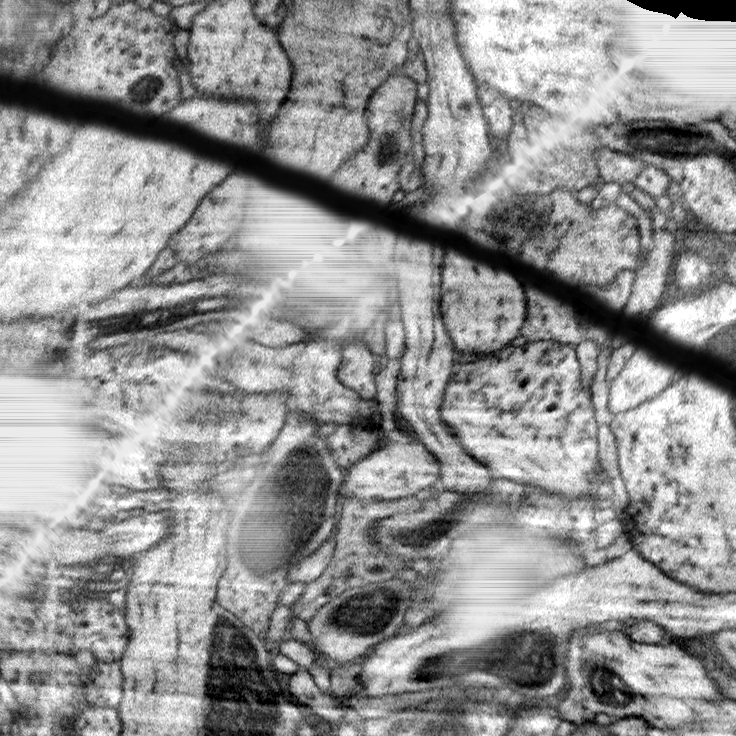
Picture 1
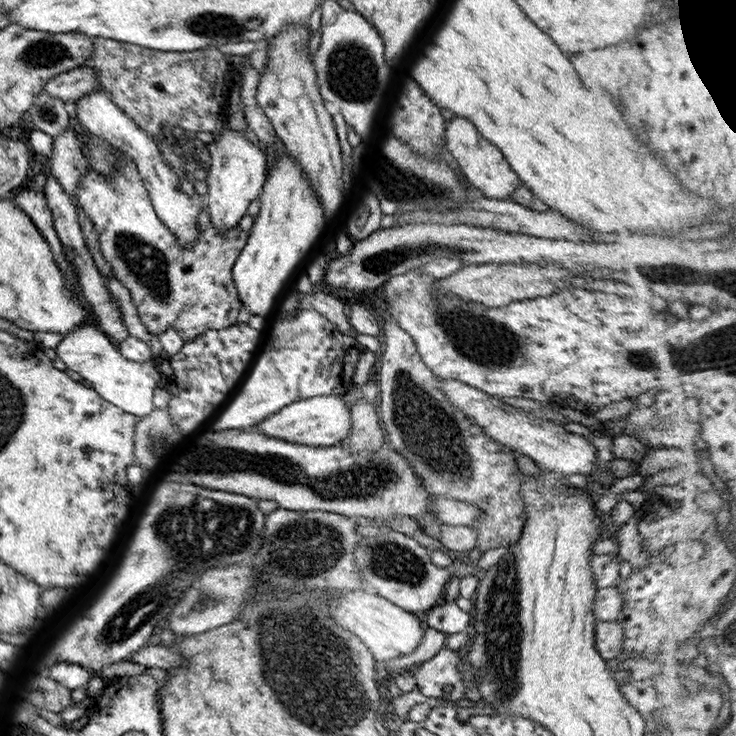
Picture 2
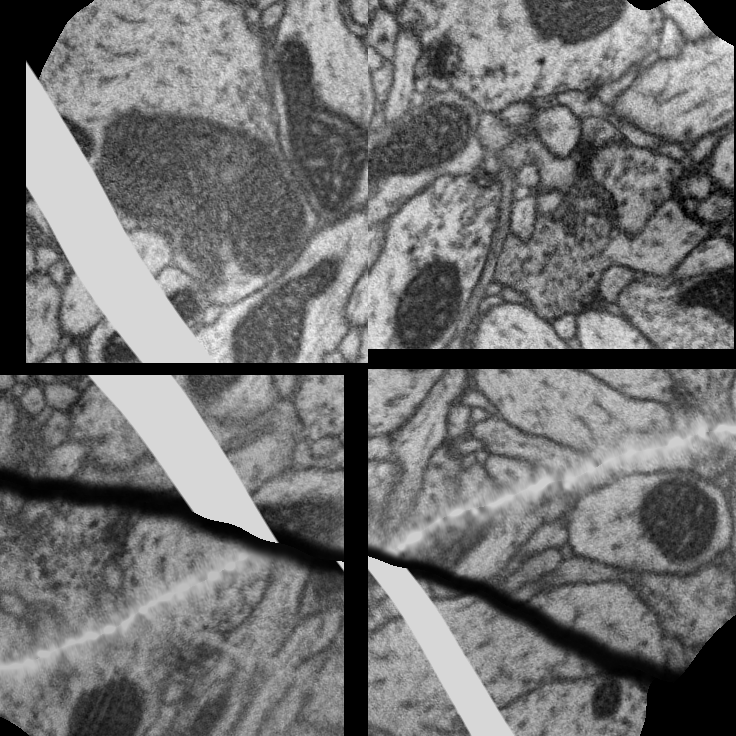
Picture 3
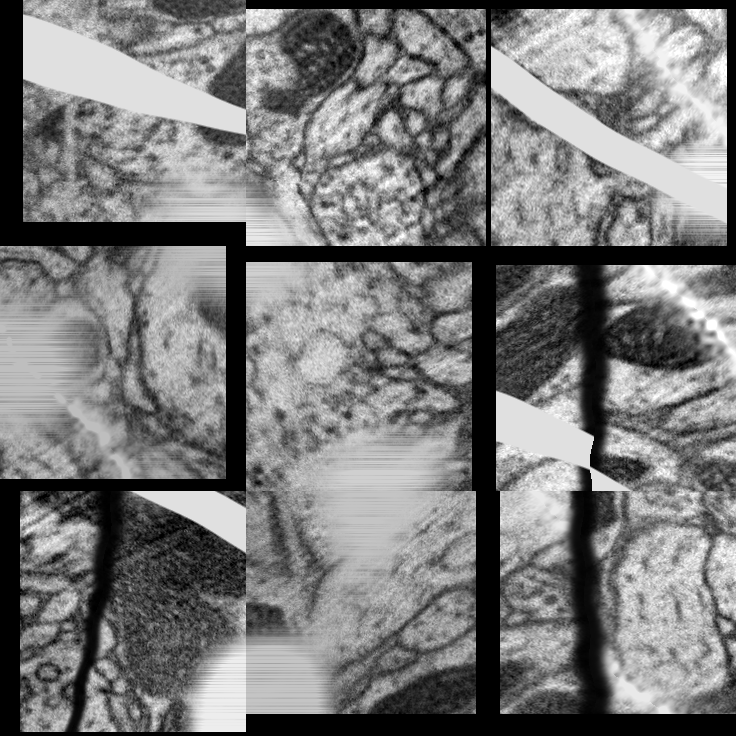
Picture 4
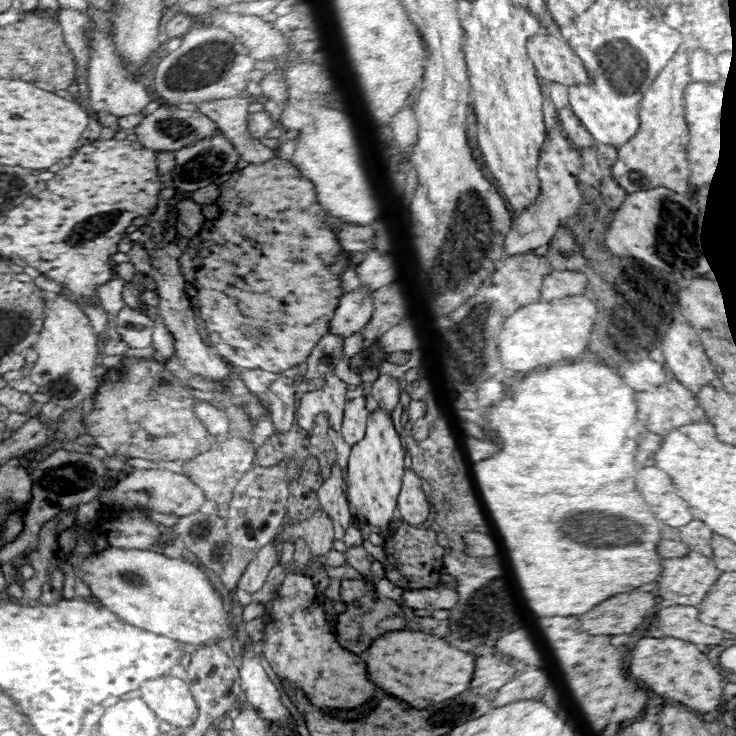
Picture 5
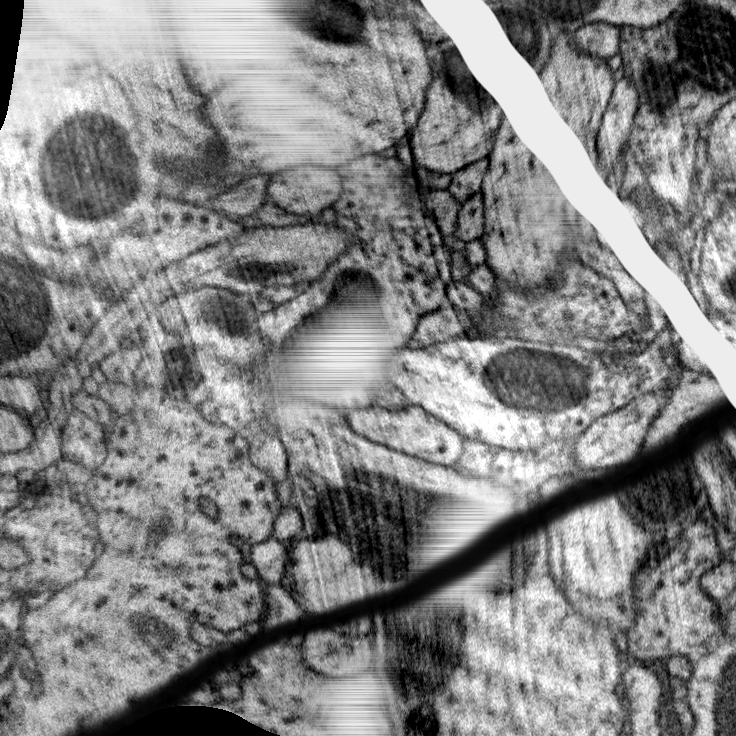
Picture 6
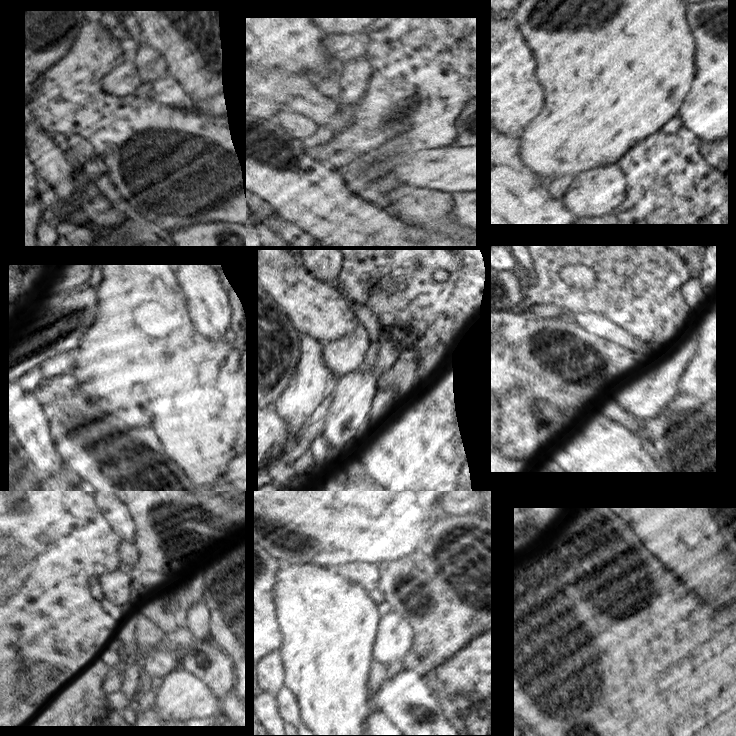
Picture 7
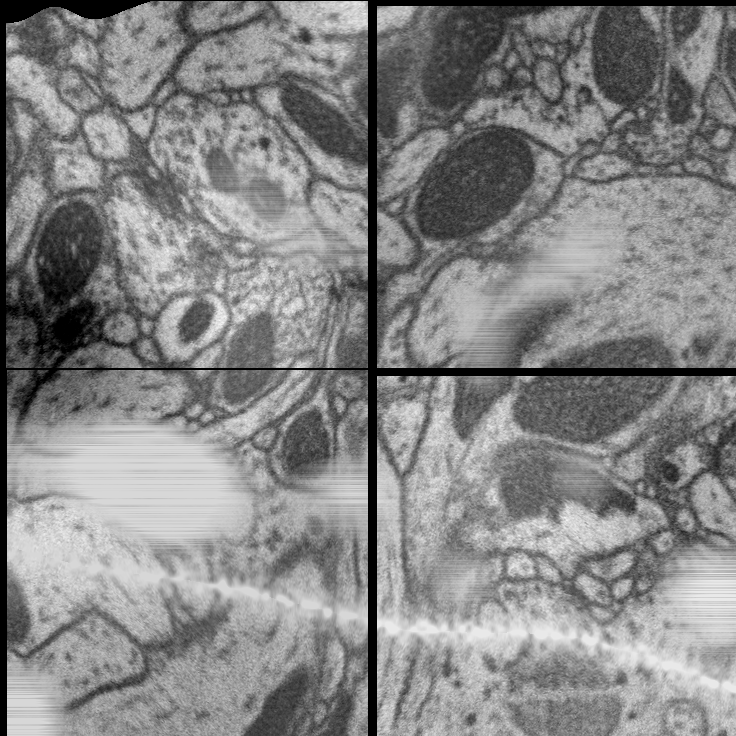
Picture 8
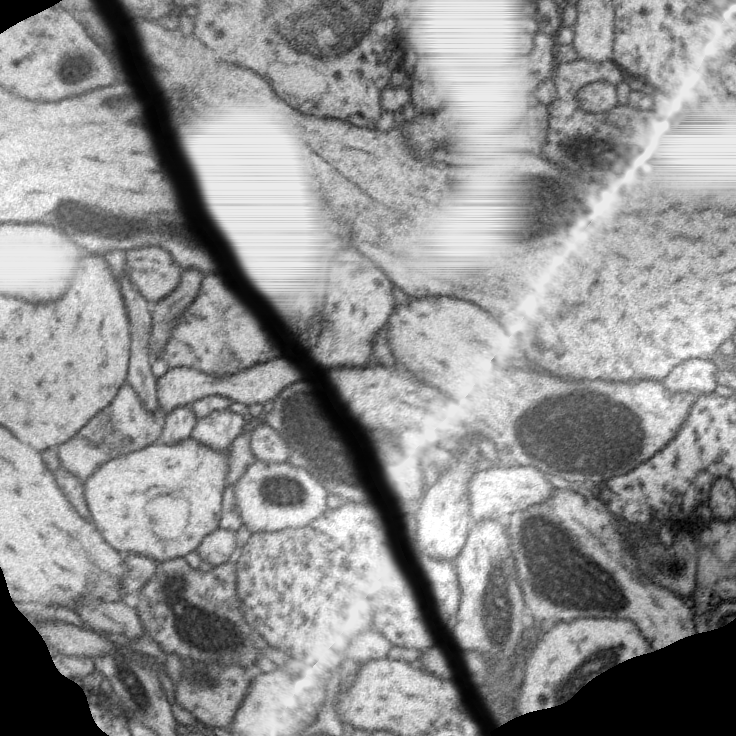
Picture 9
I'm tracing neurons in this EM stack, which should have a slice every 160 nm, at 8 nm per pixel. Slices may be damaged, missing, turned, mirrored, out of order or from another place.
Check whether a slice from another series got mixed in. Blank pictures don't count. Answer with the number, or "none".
5

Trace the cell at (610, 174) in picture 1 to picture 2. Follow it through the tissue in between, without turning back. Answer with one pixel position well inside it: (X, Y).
(67, 87)

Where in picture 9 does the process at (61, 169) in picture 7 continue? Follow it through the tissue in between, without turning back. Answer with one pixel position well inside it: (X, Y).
(697, 374)

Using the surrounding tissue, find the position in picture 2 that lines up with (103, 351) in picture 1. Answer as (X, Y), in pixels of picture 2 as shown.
(614, 294)

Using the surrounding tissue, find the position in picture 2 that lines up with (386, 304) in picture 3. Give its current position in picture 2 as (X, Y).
(286, 371)

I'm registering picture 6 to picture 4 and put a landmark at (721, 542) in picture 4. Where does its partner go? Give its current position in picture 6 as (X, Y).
(624, 94)

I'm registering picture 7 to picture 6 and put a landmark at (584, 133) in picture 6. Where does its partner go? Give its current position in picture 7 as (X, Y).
(359, 672)

